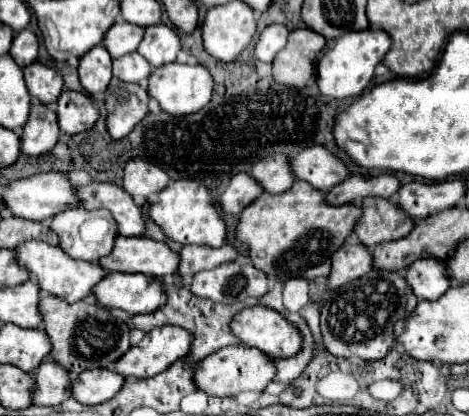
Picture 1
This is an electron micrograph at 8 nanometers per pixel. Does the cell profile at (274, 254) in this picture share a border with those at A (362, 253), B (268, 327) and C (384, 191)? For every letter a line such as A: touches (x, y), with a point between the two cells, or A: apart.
A: touches (333, 255)
B: apart
C: touches (337, 205)

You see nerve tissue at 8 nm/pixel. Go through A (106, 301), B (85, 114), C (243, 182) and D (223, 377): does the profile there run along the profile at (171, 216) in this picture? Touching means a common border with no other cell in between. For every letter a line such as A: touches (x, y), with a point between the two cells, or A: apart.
A: apart
B: apart
C: touches (219, 208)
D: apart

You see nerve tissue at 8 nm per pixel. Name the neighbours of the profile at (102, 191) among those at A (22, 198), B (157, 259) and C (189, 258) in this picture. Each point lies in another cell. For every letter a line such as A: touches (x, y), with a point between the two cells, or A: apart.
A: touches (76, 195)
B: touches (130, 235)
C: apart

